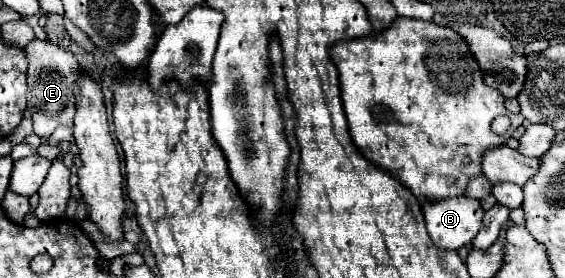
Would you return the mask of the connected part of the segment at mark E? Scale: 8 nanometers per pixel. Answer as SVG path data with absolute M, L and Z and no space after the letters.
M33 39L27 47L27 107L33 113L33 129L39 137L49 137L59 125L73 127L73 115L75 115L75 75L81 71L79 63L73 53L41 39Z

